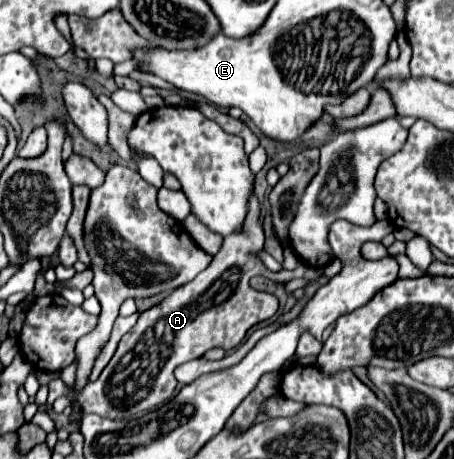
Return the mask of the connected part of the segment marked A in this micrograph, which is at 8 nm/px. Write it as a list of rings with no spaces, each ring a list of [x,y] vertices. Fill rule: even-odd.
[[[252,193],[244,233],[224,237],[222,249],[214,255],[212,263],[202,273],[198,273],[196,279],[174,289],[168,297],[162,299],[162,303],[140,315],[132,331],[122,337],[114,357],[96,383],[88,383],[82,391],[76,393],[60,377],[56,377],[48,383],[47,403],[53,404],[58,397],[66,395],[72,403],[78,403],[82,416],[96,413],[106,419],[134,419],[136,415],[153,410],[170,400],[178,385],[174,377],[174,369],[178,365],[202,357],[212,347],[222,347],[226,351],[234,349],[244,341],[250,327],[270,319],[278,311],[278,299],[274,299],[270,293],[252,289],[248,281],[254,275],[264,275],[274,281],[288,281],[302,275],[310,279],[312,267],[300,265],[296,271],[272,273],[260,261],[256,261],[252,251],[256,253],[264,245],[264,233],[258,225],[258,215],[258,199]],[[202,301],[206,301],[206,309],[202,309]],[[118,391],[128,391],[128,399]]]

